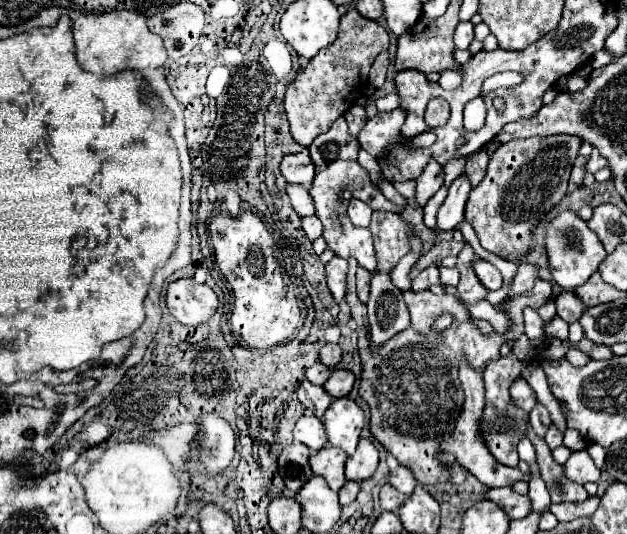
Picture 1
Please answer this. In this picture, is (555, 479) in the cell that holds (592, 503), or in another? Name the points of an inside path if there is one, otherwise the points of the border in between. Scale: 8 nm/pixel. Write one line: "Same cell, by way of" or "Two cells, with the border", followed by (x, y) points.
Two cells, with the border (552, 503), (562, 503), (567, 501), (581, 502), (587, 500), (589, 496)

